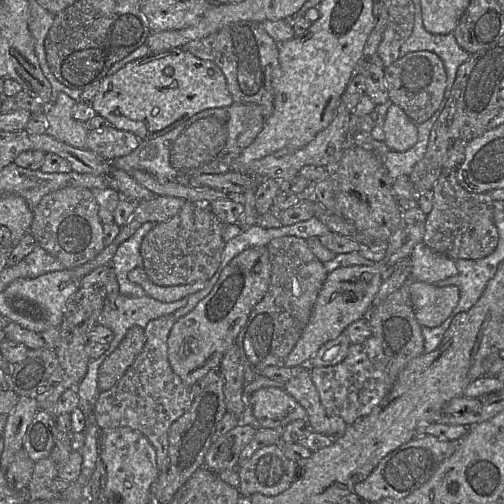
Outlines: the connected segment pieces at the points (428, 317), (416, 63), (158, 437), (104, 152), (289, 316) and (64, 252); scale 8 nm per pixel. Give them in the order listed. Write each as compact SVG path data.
M413 281L409 293L417 321L430 328L440 326L450 316L460 297L456 286L438 287L421 281Z
M416 51L400 56L385 67L389 100L403 109L417 125L429 120L438 110L447 87L447 73L441 58L431 51Z
M169 314L148 322L142 351L112 388L100 392L95 404L95 419L100 431L128 427L147 437L156 450L159 472L168 455L168 429L189 410L194 399L190 387L174 373L168 361L167 341L176 321L174 314Z
M108 126L101 130L89 131L86 149L95 152L107 161L113 161L134 151L140 141L131 132Z
M282 236L272 239L266 247L271 263L269 287L263 299L251 311L236 339L244 372L244 386L261 375L267 366L284 366L310 319L328 274L303 238Z
M65 187L55 190L41 199L33 214L30 233L35 242L66 269L73 269L93 260L105 248L98 204L87 188Z

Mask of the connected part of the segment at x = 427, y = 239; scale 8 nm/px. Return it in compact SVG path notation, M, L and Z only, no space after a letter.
M443 168L442 173L432 188L433 208L425 220L423 242L433 251L453 260L481 259L491 254L499 241L498 229L494 223L494 200L489 193L472 193L464 189L457 180L457 168Z

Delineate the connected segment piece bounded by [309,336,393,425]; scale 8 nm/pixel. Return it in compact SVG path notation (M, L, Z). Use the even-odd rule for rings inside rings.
M374 336L364 342L351 344L342 362L334 366L309 367L309 370L328 417L339 416L347 425L369 415L383 402L393 387L381 344Z

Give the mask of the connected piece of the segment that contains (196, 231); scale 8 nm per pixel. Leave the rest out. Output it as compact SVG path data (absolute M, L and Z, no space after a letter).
M187 201L181 210L166 222L156 223L144 237L140 245L143 267L149 279L159 286L178 286L191 284L199 280L209 281L217 271L225 247L222 237L223 224L208 208L209 204Z

